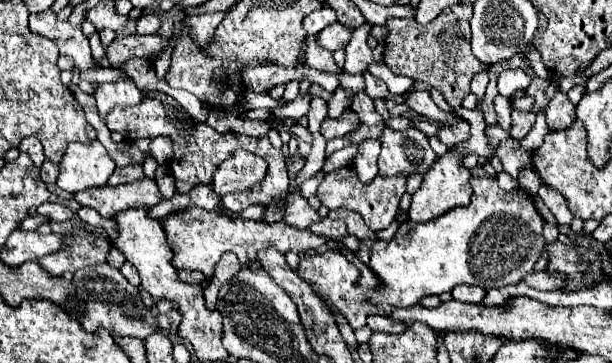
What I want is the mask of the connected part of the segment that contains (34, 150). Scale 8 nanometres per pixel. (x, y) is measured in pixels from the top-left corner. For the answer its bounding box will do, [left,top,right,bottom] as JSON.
[18,136,44,168]

